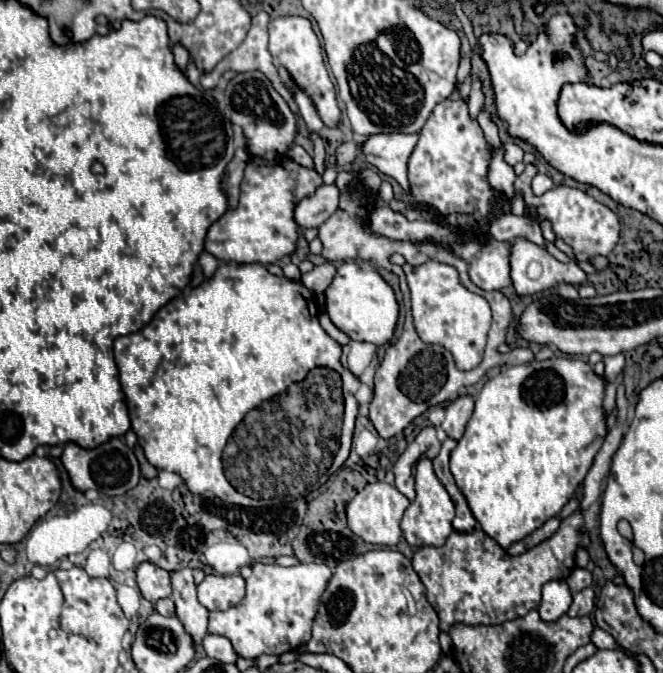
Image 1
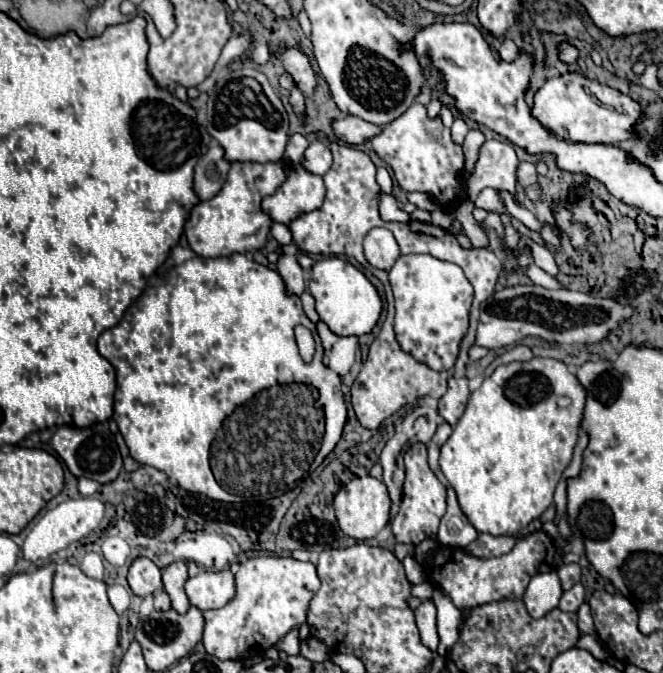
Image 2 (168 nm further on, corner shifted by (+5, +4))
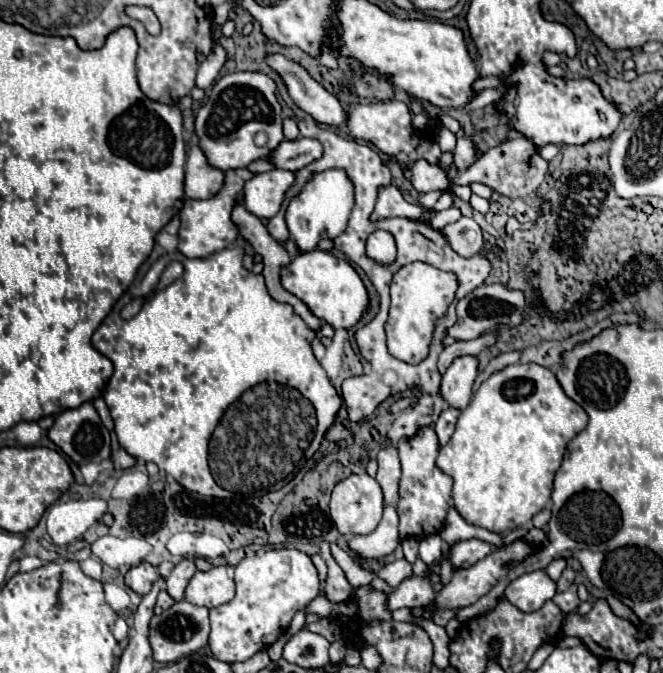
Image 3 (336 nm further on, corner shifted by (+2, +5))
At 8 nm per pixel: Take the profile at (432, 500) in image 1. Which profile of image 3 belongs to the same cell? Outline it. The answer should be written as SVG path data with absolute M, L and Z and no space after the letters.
M424 426L412 438L402 438L398 442L398 454L402 464L402 478L400 478L400 500L396 512L400 516L400 538L416 536L424 538L430 534L440 534L446 512L450 508L450 492L452 492L452 478L436 468L440 444L434 428Z

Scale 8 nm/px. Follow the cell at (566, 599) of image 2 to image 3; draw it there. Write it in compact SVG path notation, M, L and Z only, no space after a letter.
M572 584L566 592L560 592L560 594L556 594L554 598L554 604L564 612L564 614L568 614L568 612L574 612L576 608L578 608L578 604L580 604L580 600L578 600L578 594L576 594L576 586Z

